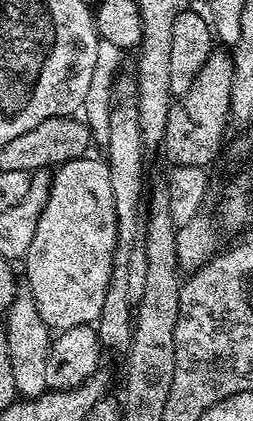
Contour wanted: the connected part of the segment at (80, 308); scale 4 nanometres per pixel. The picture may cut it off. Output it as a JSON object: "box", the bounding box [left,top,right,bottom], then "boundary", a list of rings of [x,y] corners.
{"box":[23,159,118,331],"boundary":[[[78,159],[66,161],[56,170],[53,181],[48,186],[49,198],[46,200],[46,206],[43,207],[42,214],[31,229],[31,236],[29,237],[30,247],[26,251],[23,258],[23,265],[25,265],[25,277],[29,280],[27,292],[33,297],[34,303],[37,305],[37,311],[42,320],[45,321],[48,328],[53,331],[60,331],[63,329],[70,329],[71,327],[79,327],[80,325],[88,325],[96,322],[97,317],[103,311],[103,299],[107,295],[107,287],[109,281],[113,277],[115,262],[113,257],[118,256],[117,251],[117,216],[115,215],[115,199],[113,198],[113,191],[111,189],[111,175],[108,174],[108,167],[105,163],[97,161],[87,161],[88,159]]]}

